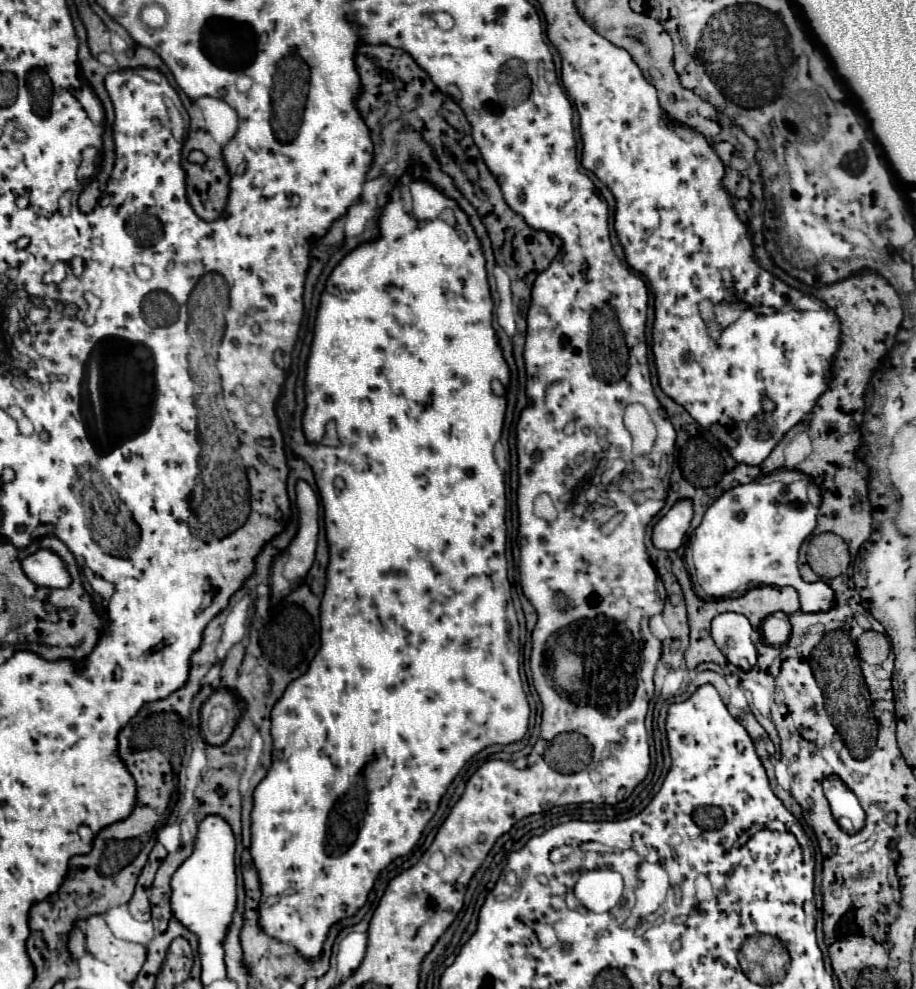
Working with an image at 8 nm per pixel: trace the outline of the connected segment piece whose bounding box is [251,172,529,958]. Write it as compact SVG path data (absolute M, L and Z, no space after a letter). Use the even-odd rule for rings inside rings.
M409 172L403 176L401 184L409 186L411 212L405 212L401 190L393 190L391 202L383 208L379 220L381 238L347 254L329 276L325 292L321 294L315 336L307 360L307 408L303 416L303 432L311 446L307 462L315 472L323 502L331 554L327 588L321 602L323 644L317 658L313 658L313 666L309 666L309 674L291 682L281 702L273 708L273 764L253 792L251 856L259 872L263 896L281 898L261 910L261 928L269 936L293 946L309 958L321 954L327 932L335 922L345 916L353 916L367 902L379 872L417 844L425 824L433 818L441 796L447 792L465 762L491 744L511 744L521 740L527 734L529 722L529 702L519 676L519 622L513 608L505 560L505 482L503 472L493 458L493 448L501 438L505 398L493 394L491 382L497 376L509 376L509 368L491 326L493 302L487 284L485 258L481 244L457 202L447 198L429 182L413 180ZM445 214L453 214L455 224L449 224L443 218ZM331 420L337 428L339 446L321 444L325 426Z

